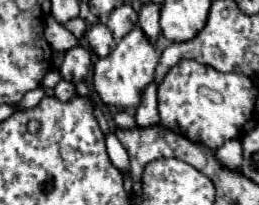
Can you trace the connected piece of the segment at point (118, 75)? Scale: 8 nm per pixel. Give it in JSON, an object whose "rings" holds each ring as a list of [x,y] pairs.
{"rings":[[[133,29],[117,43],[117,47],[105,59],[99,59],[95,63],[95,71],[93,71],[95,89],[103,99],[103,103],[107,105],[113,105],[117,109],[137,107],[143,87],[151,83],[155,77],[157,63],[159,63],[159,51],[155,43],[143,33],[143,29]]]}

